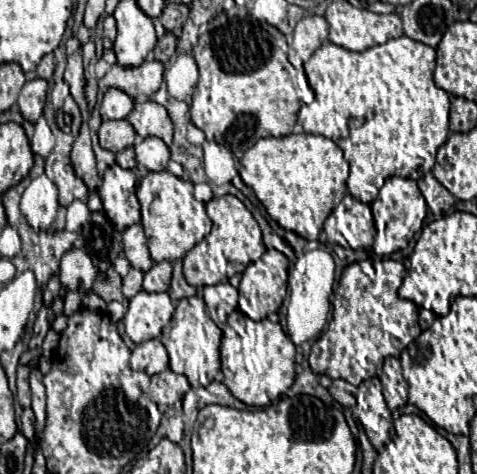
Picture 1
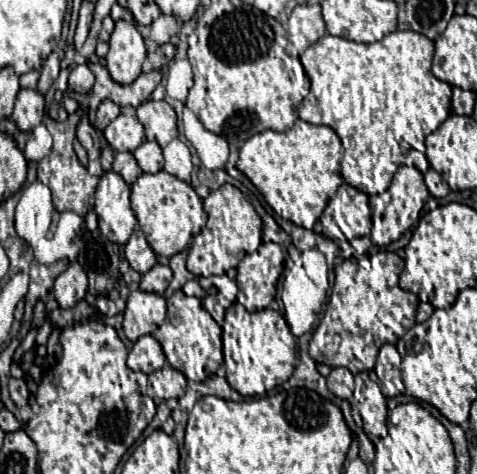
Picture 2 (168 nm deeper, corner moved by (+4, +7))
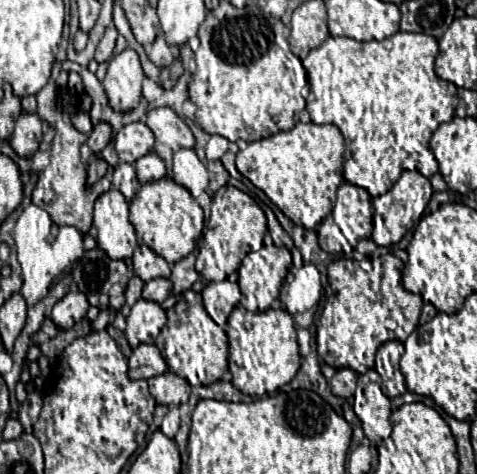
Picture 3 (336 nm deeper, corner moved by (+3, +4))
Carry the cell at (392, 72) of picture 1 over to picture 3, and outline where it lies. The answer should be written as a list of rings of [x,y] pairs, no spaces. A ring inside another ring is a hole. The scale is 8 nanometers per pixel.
[[[396,32],[384,40],[358,42],[346,36],[330,36],[322,46],[314,48],[304,60],[308,72],[310,96],[306,98],[306,110],[314,124],[334,124],[340,128],[346,140],[344,150],[344,178],[370,192],[370,196],[386,194],[404,170],[418,170],[424,176],[438,172],[438,162],[430,150],[430,136],[434,130],[454,118],[458,106],[456,86],[444,82],[434,72],[434,60],[438,54],[438,42],[426,34]]]

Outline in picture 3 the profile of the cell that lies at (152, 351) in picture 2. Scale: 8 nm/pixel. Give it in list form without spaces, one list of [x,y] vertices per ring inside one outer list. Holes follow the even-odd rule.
[[[140,344],[132,350],[128,362],[128,378],[154,378],[164,374],[166,362],[154,344]]]

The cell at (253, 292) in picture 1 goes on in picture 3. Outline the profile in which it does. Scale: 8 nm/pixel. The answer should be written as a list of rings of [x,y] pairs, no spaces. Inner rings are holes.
[[[274,244],[260,252],[250,252],[238,270],[238,286],[244,296],[244,308],[264,312],[278,298],[282,280],[292,264],[290,250]]]

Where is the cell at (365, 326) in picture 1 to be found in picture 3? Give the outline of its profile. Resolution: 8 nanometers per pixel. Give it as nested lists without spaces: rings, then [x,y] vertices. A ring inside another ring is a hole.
[[[393,253],[376,258],[366,257],[362,261],[340,258],[332,261],[328,266],[328,286],[324,294],[326,304],[318,320],[318,332],[316,332],[318,356],[328,366],[336,370],[350,368],[358,374],[364,374],[366,370],[374,368],[374,354],[380,344],[388,340],[404,342],[418,328],[422,296],[412,294],[404,288],[402,282],[404,263],[398,258],[398,270],[394,272],[384,270],[380,280],[372,280],[372,276],[362,270],[362,268],[370,268],[370,262],[388,264],[388,260],[392,262],[394,258],[397,257]]]

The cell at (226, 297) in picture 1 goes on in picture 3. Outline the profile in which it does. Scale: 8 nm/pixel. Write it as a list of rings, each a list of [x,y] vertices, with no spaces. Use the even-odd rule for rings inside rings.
[[[210,282],[208,288],[204,288],[202,292],[204,298],[204,306],[210,314],[210,318],[218,324],[218,326],[226,326],[226,320],[230,316],[230,312],[238,306],[242,294],[236,282]]]

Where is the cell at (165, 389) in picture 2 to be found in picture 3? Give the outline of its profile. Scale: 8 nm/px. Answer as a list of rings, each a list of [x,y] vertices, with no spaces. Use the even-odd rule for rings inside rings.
[[[164,372],[162,376],[150,378],[148,384],[150,384],[150,394],[157,404],[178,406],[184,404],[190,396],[190,384],[172,372]]]

